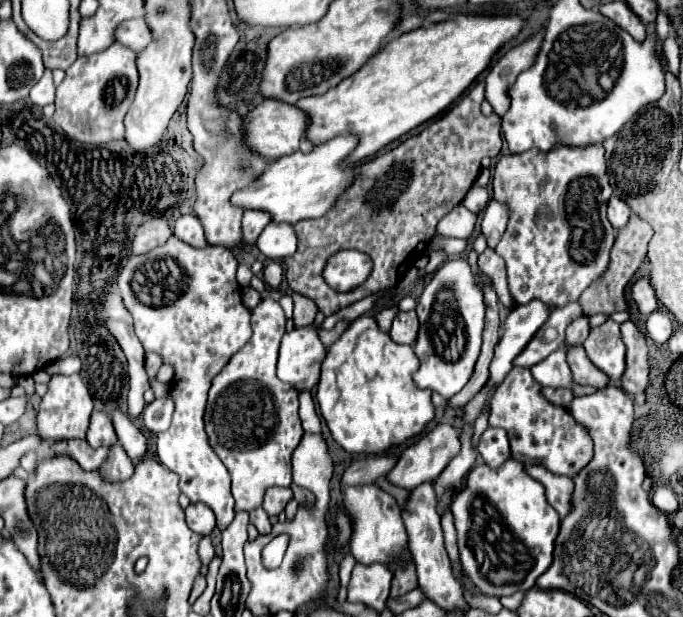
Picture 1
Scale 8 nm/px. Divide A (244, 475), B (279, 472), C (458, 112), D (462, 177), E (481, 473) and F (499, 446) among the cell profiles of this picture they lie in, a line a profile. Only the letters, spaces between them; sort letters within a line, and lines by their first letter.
A B
C D
E
F

